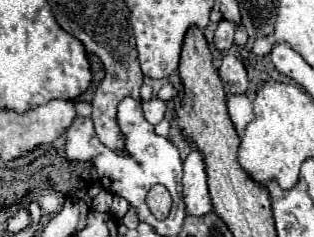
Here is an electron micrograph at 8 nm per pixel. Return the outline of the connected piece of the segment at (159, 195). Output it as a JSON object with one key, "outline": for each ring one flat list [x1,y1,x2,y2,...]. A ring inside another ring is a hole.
{"outline":[[155,185,151,187,151,191,147,193,147,207,151,209,151,213,157,219,165,219,169,215,171,209,171,195,163,185]]}

